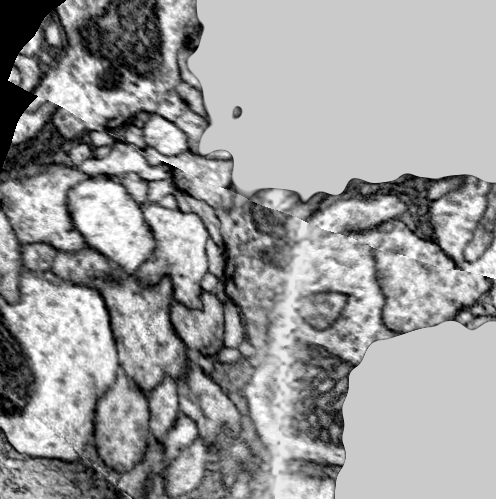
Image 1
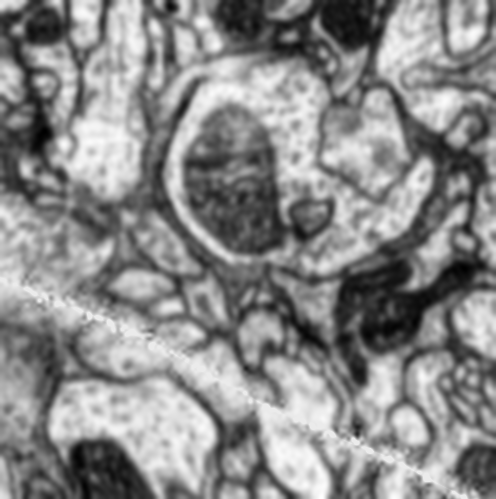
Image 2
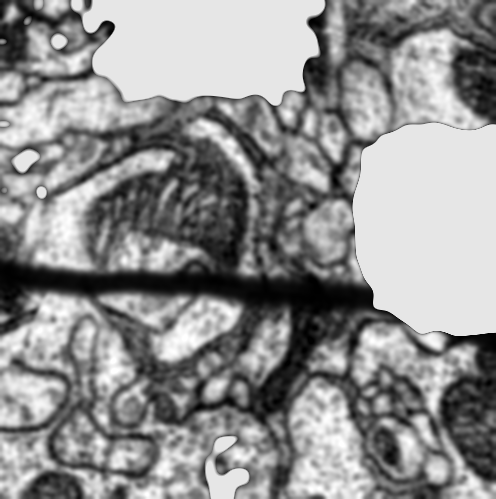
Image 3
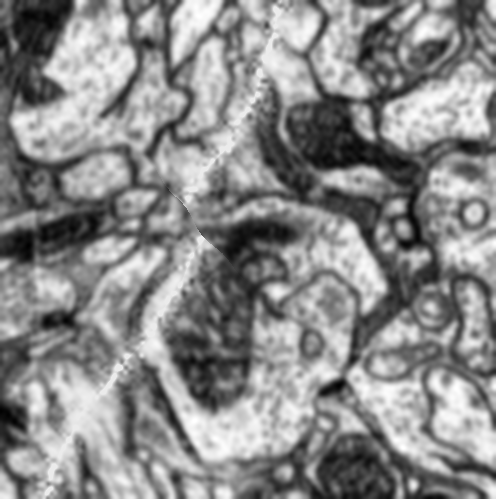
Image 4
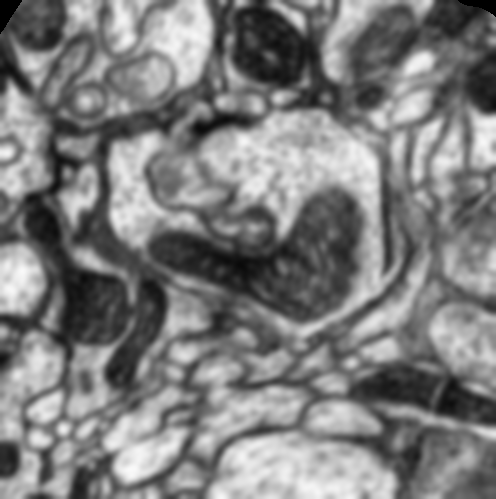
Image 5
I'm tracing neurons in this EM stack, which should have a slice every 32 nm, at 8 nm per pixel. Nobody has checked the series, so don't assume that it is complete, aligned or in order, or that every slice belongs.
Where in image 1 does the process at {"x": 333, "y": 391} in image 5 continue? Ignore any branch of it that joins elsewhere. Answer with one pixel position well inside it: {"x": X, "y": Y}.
{"x": 164, "y": 405}

